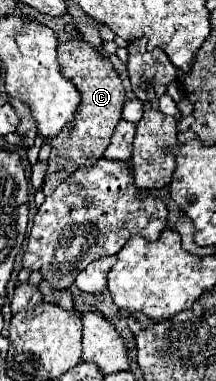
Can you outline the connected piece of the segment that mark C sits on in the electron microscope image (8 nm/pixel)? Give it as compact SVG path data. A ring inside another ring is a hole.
M69 40L57 46L57 60L61 74L69 78L79 94L81 104L75 110L73 116L73 130L69 130L69 136L57 138L51 142L51 158L47 164L47 176L43 182L43 194L49 196L69 176L73 176L79 168L93 166L99 158L103 158L103 152L109 146L111 134L121 120L121 108L125 102L125 90L119 80L119 74L115 72L109 58L101 56L89 42L85 40Z

